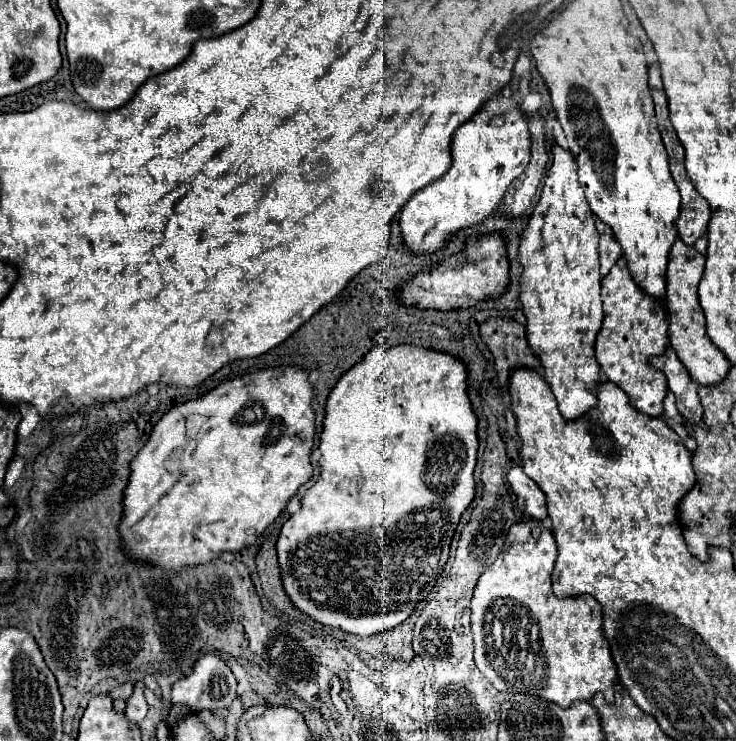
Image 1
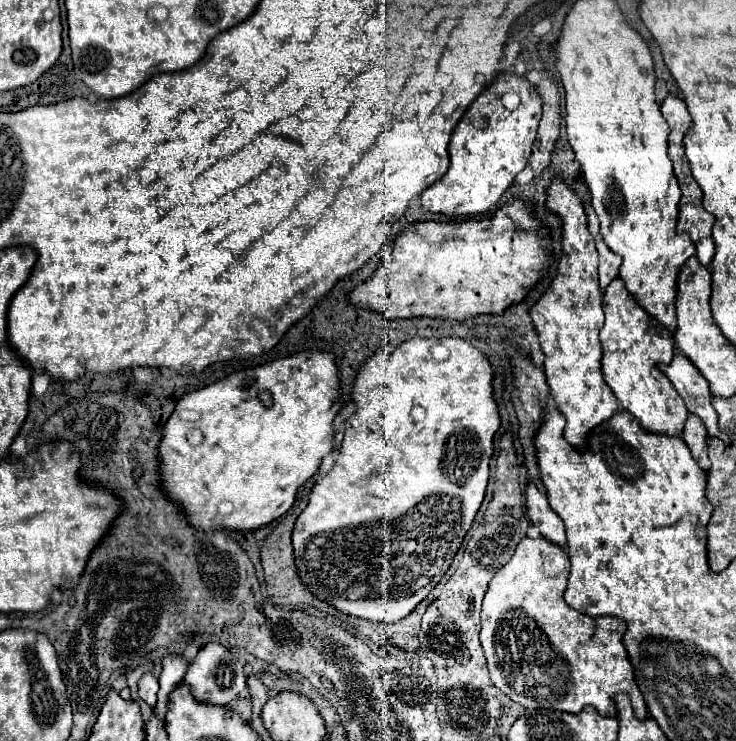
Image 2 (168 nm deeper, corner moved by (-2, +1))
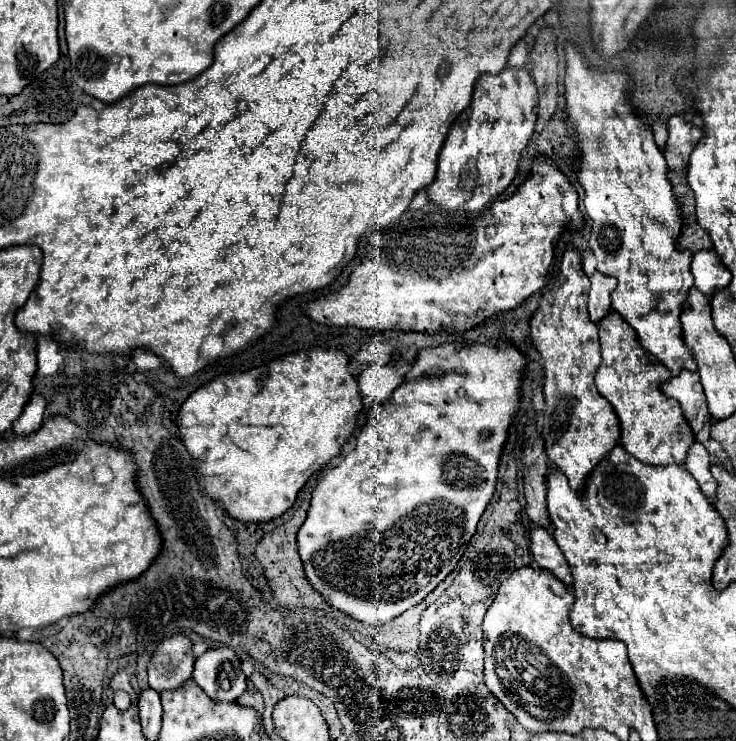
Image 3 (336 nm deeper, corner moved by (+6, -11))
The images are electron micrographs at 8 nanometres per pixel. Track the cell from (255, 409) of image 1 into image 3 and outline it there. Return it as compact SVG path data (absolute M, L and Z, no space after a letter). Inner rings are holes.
M311 348L311 350L299 350L281 358L271 360L265 366L257 366L245 372L231 372L231 374L221 374L217 378L213 378L209 384L201 386L199 390L195 390L185 404L181 406L178 414L179 436L182 442L187 444L187 450L191 452L194 458L195 466L200 474L201 490L203 494L221 500L225 504L225 510L237 518L237 520L245 520L245 522L263 522L263 520L273 520L277 516L281 516L285 510L289 510L297 498L297 492L305 486L305 482L311 478L313 472L317 472L323 464L327 464L331 458L335 458L343 444L353 436L355 428L357 428L357 416L363 410L363 402L361 402L361 394L357 390L357 378L349 372L349 356L343 354L341 350L325 350L325 348Z

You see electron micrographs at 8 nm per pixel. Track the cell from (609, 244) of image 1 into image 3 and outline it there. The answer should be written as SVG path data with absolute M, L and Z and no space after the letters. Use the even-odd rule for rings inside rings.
M595 274L591 278L591 292L589 292L589 316L597 324L611 312L611 292L615 290L617 280L611 276Z

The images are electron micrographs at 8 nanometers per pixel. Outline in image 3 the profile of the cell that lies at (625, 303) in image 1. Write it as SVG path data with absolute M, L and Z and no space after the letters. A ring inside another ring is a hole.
M617 312L599 322L601 356L603 362L597 370L595 384L603 398L615 408L621 422L621 446L639 462L649 466L685 464L689 448L695 444L695 434L685 420L677 400L667 398L661 386L671 378L671 372L645 352L635 336L635 330L619 318Z

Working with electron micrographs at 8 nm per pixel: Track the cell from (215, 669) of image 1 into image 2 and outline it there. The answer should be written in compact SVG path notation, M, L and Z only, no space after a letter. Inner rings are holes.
M207 644L199 650L197 658L189 664L183 682L191 688L191 694L195 696L195 700L207 702L207 704L219 704L225 706L231 700L239 698L239 694L247 688L247 676L243 666L239 664L237 656L233 656L231 650L227 650L221 644Z

